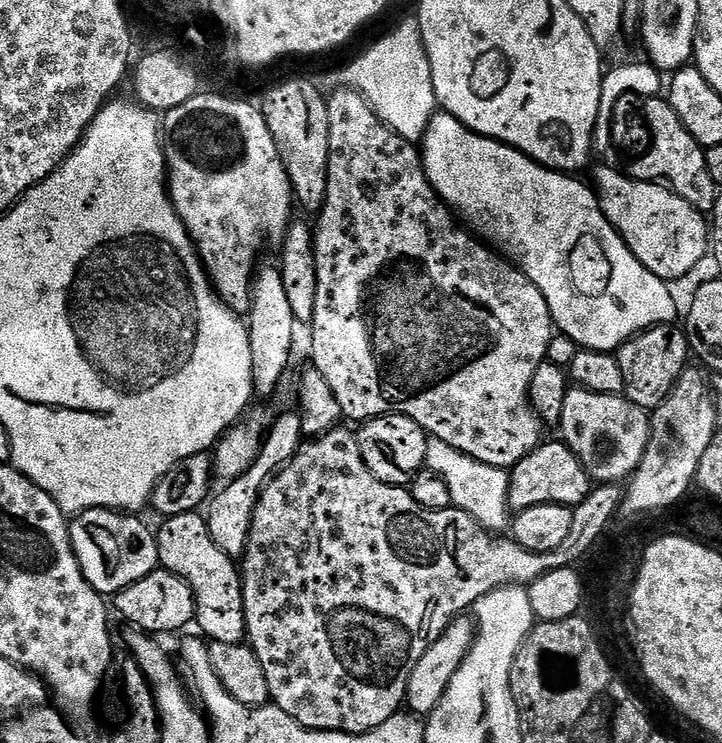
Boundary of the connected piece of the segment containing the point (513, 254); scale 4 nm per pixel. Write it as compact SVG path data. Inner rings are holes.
M438 110L432 115L430 126L424 131L422 159L424 161L424 172L428 175L429 182L432 183L434 190L439 194L441 200L452 209L453 213L483 243L495 250L499 255L507 258L521 272L525 272L528 275L530 282L534 282L534 286L538 286L538 290L542 290L542 294L550 306L553 325L563 335L570 337L581 349L590 352L615 353L626 341L640 335L640 333L645 332L648 328L652 328L655 324L670 324L677 319L675 317L676 300L672 297L671 290L668 289L671 288L669 281L650 274L650 270L646 270L646 266L642 266L642 262L638 262L638 258L634 258L634 254L626 246L626 242L616 233L616 227L605 218L595 191L589 185L587 188L582 181L576 180L580 178L572 174L565 174L546 168L543 164L537 164L529 156L525 156L524 153L519 152L516 148L511 148L508 144L502 144L500 141L492 140L488 136L480 136L477 132L471 132L465 124L458 122L458 118L454 118L450 113L443 110Z

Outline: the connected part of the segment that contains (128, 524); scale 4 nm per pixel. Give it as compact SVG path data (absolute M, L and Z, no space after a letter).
M85 508L71 521L72 549L82 574L95 592L118 593L126 586L138 582L138 578L146 578L146 574L157 571L160 559L156 532L136 519L140 518L120 510Z

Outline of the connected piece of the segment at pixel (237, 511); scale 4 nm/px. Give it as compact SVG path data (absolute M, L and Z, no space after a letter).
M292 410L292 412L282 413L273 424L271 422L270 427L267 429L260 456L253 462L253 465L240 477L227 481L223 485L224 489L220 493L217 491L211 497L210 507L206 512L208 529L216 545L225 554L233 558L243 557L248 545L252 515L262 490L268 485L268 481L276 475L277 471L294 458L294 454L299 450L304 439L304 427L300 421L299 411Z

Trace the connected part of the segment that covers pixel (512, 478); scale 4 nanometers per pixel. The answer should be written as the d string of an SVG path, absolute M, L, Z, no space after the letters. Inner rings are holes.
M541 443L540 447L526 454L522 462L510 469L508 477L508 506L513 513L530 510L530 506L543 504L567 504L575 506L587 498L594 481L582 466L582 462L568 449L567 444Z

